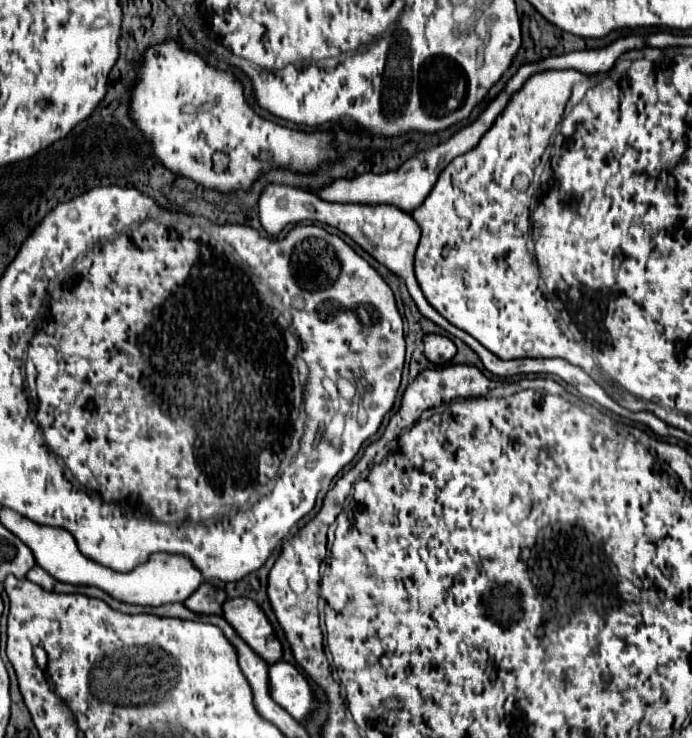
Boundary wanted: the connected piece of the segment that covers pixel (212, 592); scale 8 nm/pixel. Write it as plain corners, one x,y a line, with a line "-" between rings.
203,582
197,588
197,592
185,600
185,606
189,606
189,610
201,612
201,614
223,614
225,600
227,600
225,590
215,588
209,582

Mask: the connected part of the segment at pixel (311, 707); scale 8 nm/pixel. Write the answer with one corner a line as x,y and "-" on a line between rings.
277,662
269,668
271,696
297,722
307,722
315,712
315,694
307,678
289,662

